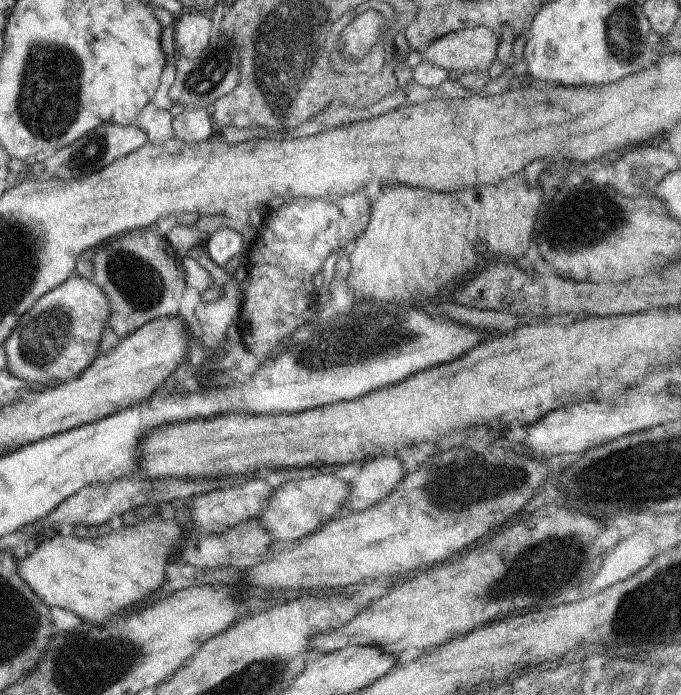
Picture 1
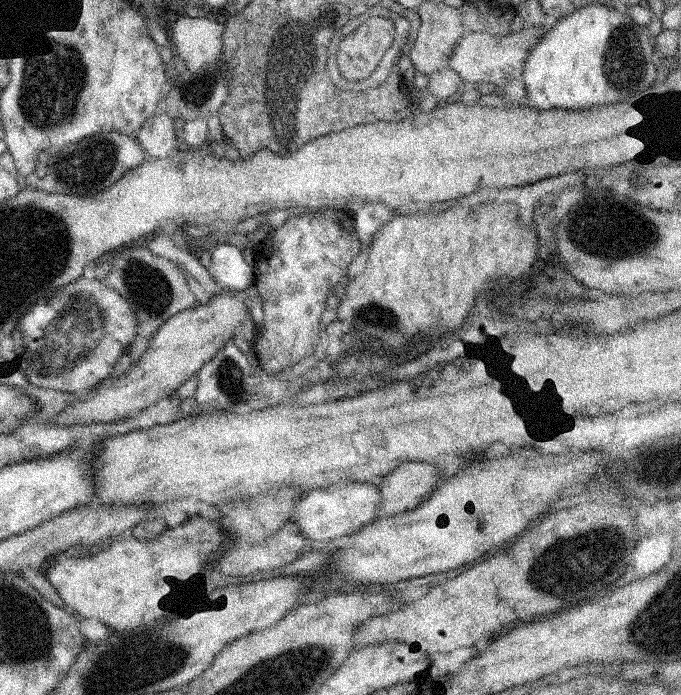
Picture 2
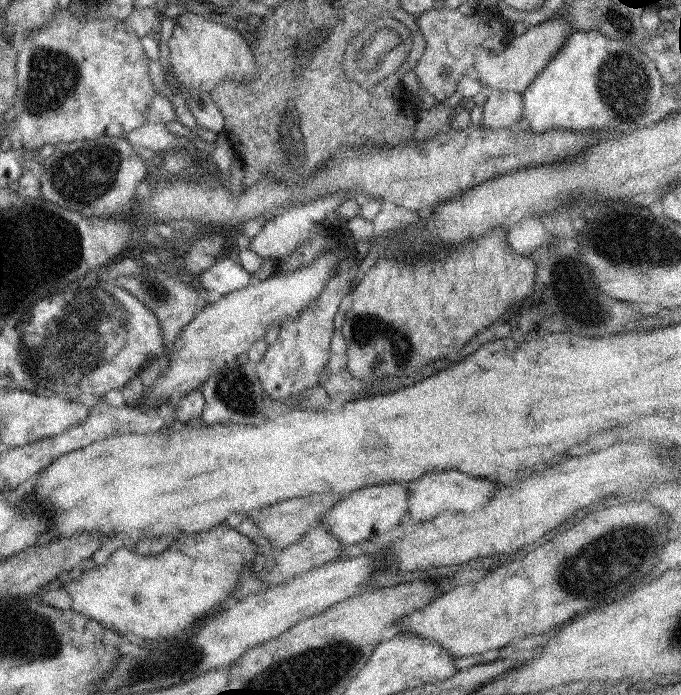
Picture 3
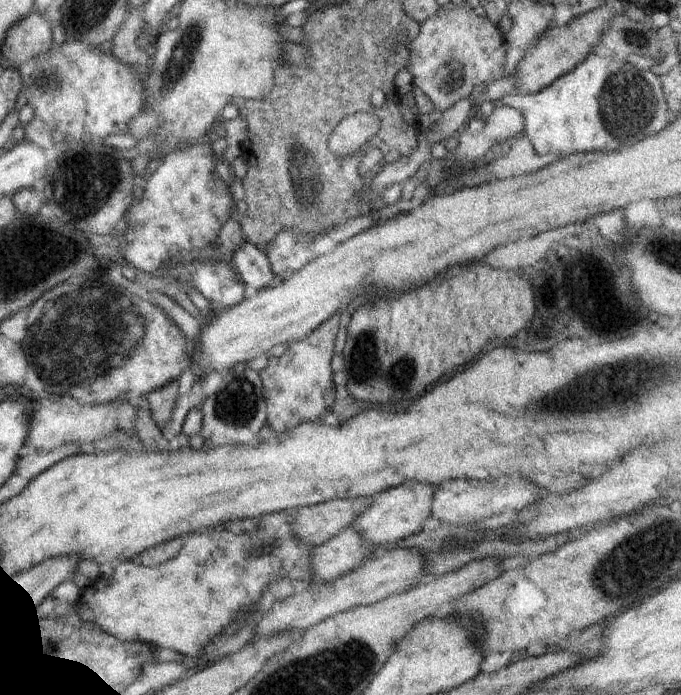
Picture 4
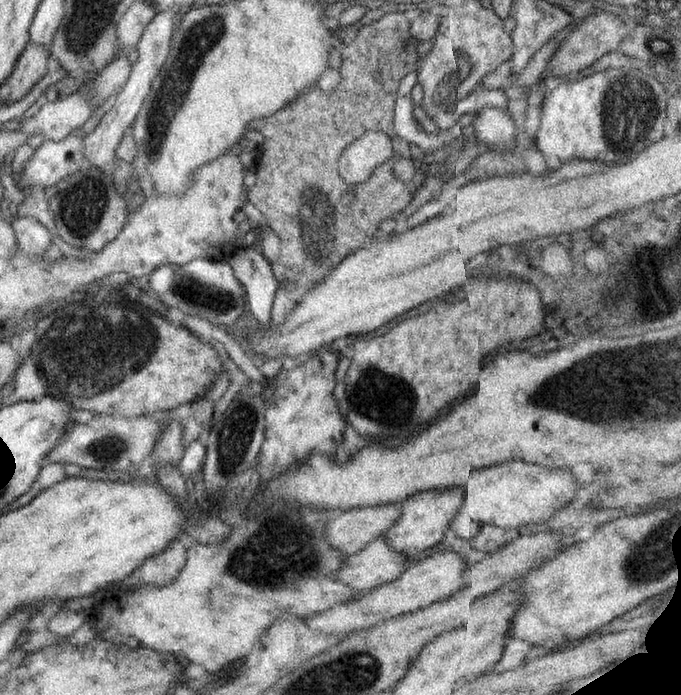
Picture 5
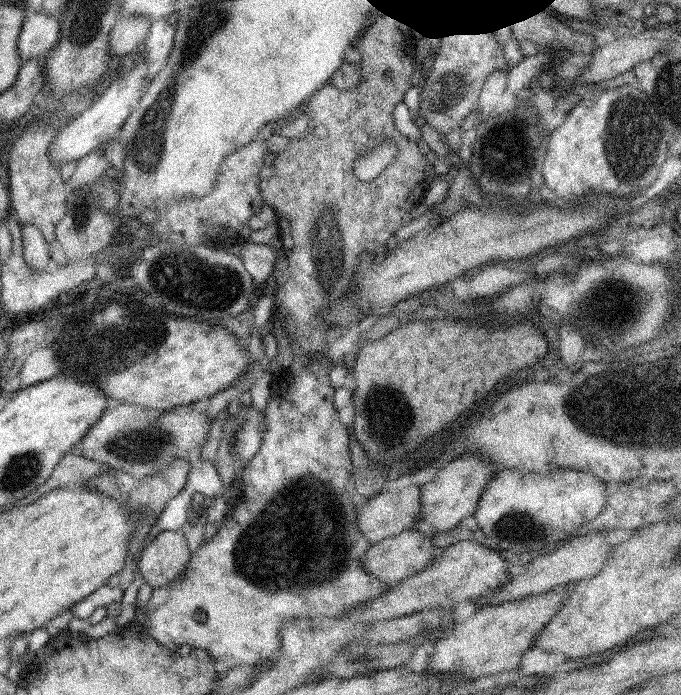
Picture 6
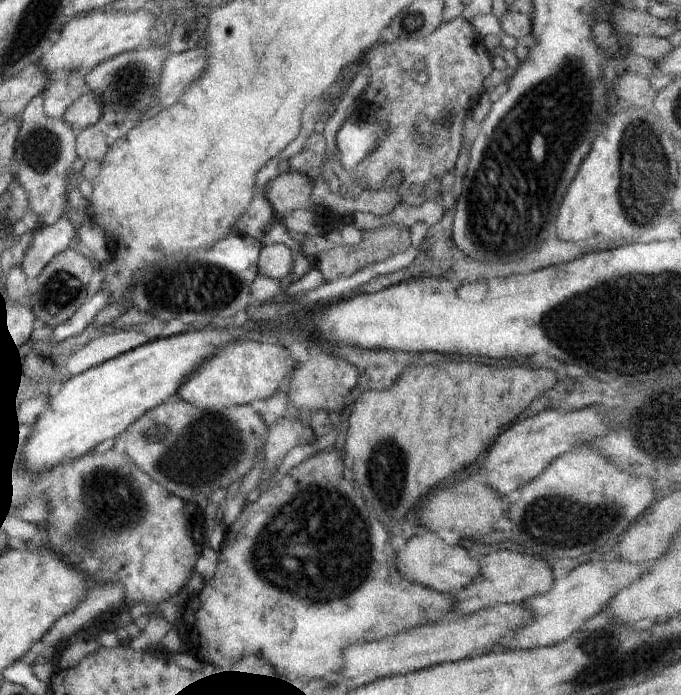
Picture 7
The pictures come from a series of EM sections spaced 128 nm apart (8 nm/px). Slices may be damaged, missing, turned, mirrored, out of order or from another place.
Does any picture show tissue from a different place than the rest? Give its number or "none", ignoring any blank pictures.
none

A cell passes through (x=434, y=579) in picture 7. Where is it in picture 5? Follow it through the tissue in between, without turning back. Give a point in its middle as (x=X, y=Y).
(x=379, y=565)

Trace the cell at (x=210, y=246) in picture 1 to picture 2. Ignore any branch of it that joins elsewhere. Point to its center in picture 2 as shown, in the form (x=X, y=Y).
(x=227, y=265)

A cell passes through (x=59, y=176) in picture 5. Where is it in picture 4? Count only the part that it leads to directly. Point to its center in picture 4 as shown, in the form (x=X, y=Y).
(x=17, y=170)

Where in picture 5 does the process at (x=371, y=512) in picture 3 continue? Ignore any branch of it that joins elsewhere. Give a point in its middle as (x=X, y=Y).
(x=427, y=517)

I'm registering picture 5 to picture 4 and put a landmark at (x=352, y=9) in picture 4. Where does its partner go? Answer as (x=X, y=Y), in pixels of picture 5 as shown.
(x=352, y=20)

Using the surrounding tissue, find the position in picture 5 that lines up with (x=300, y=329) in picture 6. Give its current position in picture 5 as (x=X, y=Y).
(x=300, y=340)

